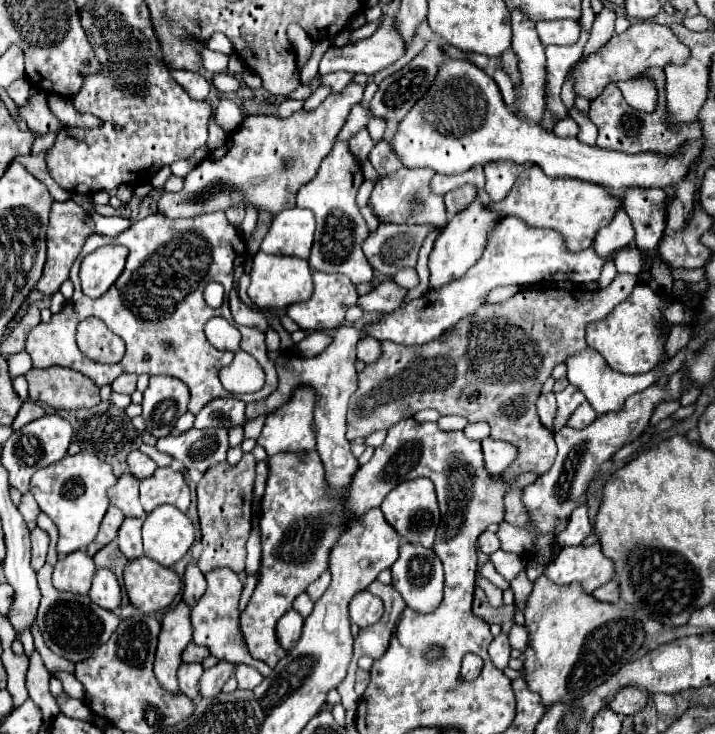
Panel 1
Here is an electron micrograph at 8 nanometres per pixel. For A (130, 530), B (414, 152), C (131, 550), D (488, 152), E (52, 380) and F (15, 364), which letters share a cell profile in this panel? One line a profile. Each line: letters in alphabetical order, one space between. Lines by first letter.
A C
B D
E
F

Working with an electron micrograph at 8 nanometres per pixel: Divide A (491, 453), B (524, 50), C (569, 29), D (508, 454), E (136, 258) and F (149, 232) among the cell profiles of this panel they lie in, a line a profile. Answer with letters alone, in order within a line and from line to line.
A D
B
C
E F

